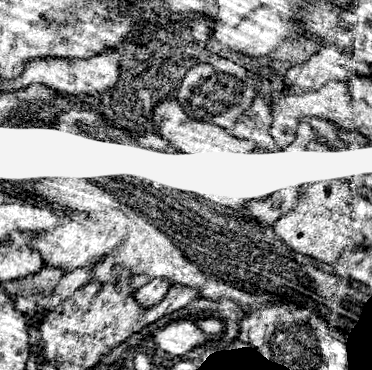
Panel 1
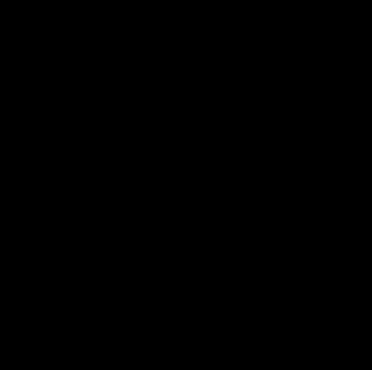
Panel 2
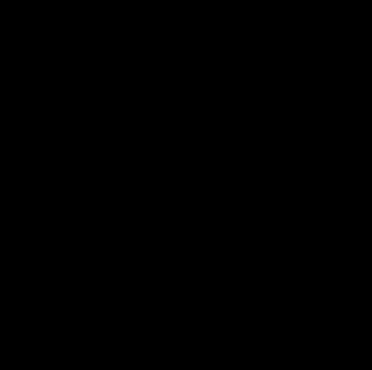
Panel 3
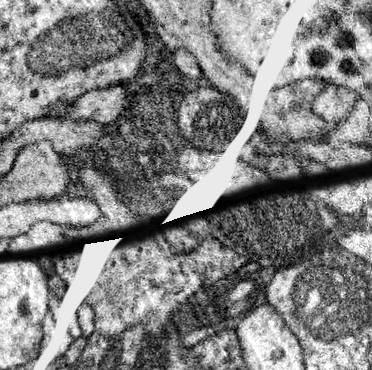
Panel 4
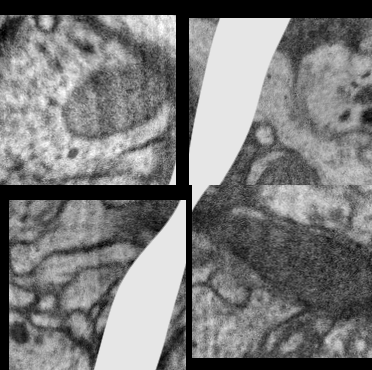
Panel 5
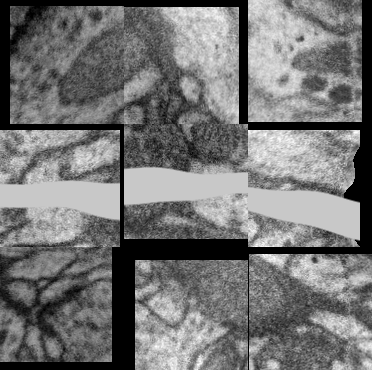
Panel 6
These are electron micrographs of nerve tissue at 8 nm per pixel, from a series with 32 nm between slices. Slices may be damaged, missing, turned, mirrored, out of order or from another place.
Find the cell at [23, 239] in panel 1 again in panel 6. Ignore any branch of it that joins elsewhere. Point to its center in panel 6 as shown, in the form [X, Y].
[46, 264]

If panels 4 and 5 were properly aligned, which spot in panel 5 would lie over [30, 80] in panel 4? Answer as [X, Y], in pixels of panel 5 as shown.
[69, 141]

